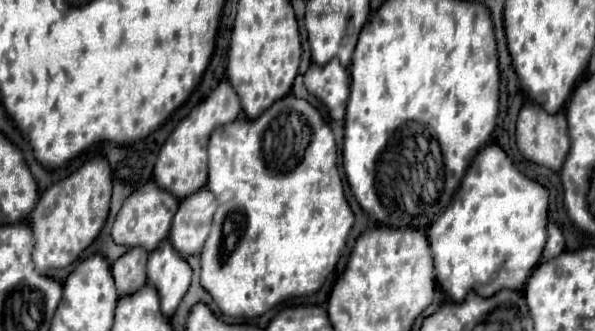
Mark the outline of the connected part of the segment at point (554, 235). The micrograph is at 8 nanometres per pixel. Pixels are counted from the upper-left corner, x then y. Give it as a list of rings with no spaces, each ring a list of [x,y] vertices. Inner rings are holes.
[[[549,222],[549,226],[547,226],[547,244],[545,244],[545,250],[543,250],[543,260],[553,260],[563,250],[565,250],[563,234],[561,234],[561,230],[559,230],[557,224]]]

